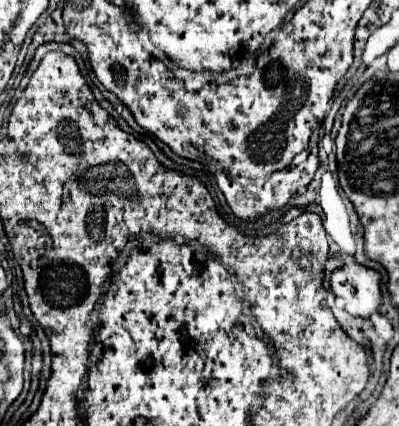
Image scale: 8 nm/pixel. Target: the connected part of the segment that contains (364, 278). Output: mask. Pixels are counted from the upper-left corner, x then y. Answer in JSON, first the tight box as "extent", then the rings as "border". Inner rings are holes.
{"extent":[331,262,381,318],"border":[[[347,262],[331,276],[331,290],[345,300],[345,310],[351,316],[369,318],[381,308],[381,276],[377,270]]]}

